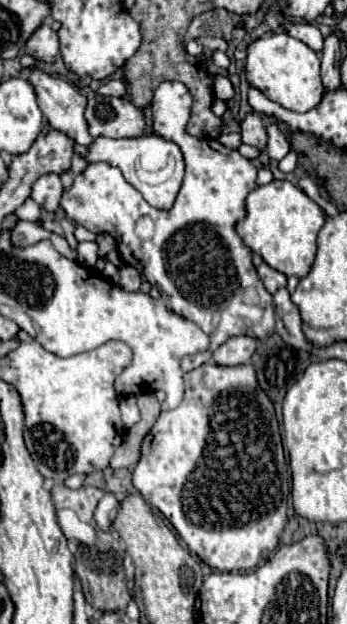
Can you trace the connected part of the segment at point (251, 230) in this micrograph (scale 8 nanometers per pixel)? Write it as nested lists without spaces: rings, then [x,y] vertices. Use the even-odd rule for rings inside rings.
[[[271,181],[251,191],[245,199],[245,217],[237,221],[235,231],[243,243],[257,253],[269,267],[295,277],[305,277],[317,255],[317,233],[323,227],[325,213],[299,187],[289,181]]]

